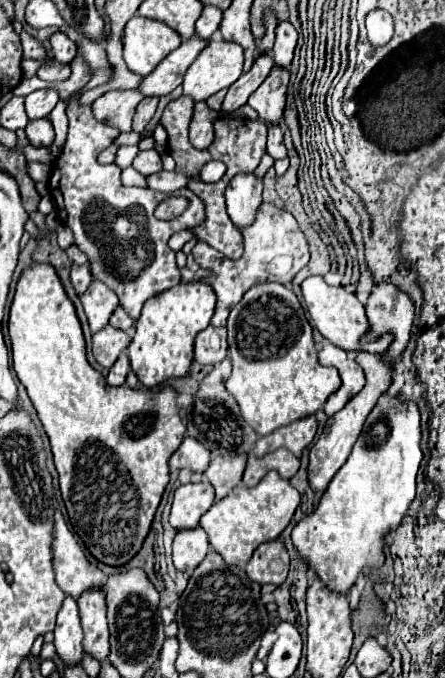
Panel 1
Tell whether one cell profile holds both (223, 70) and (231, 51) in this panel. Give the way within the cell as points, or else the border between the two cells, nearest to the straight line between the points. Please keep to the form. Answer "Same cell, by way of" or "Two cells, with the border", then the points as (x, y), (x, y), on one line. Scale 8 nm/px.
Same cell, by way of (225, 61)

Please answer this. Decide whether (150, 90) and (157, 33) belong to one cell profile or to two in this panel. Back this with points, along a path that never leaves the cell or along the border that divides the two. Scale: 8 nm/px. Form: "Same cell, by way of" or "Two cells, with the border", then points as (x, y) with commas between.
Two cells, with the border (144, 76), (152, 73), (174, 49), (180, 47), (183, 41)

